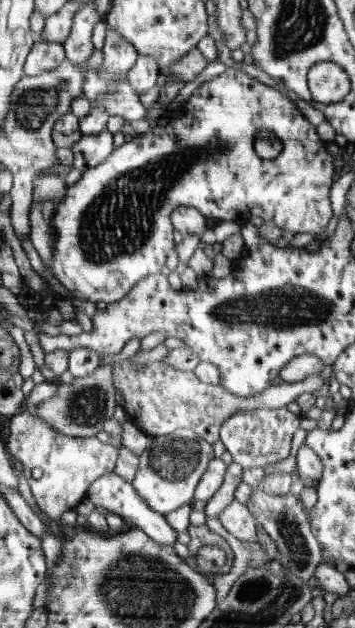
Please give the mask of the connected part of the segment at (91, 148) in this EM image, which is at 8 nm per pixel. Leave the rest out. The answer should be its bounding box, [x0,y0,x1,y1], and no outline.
[73,130,113,173]

